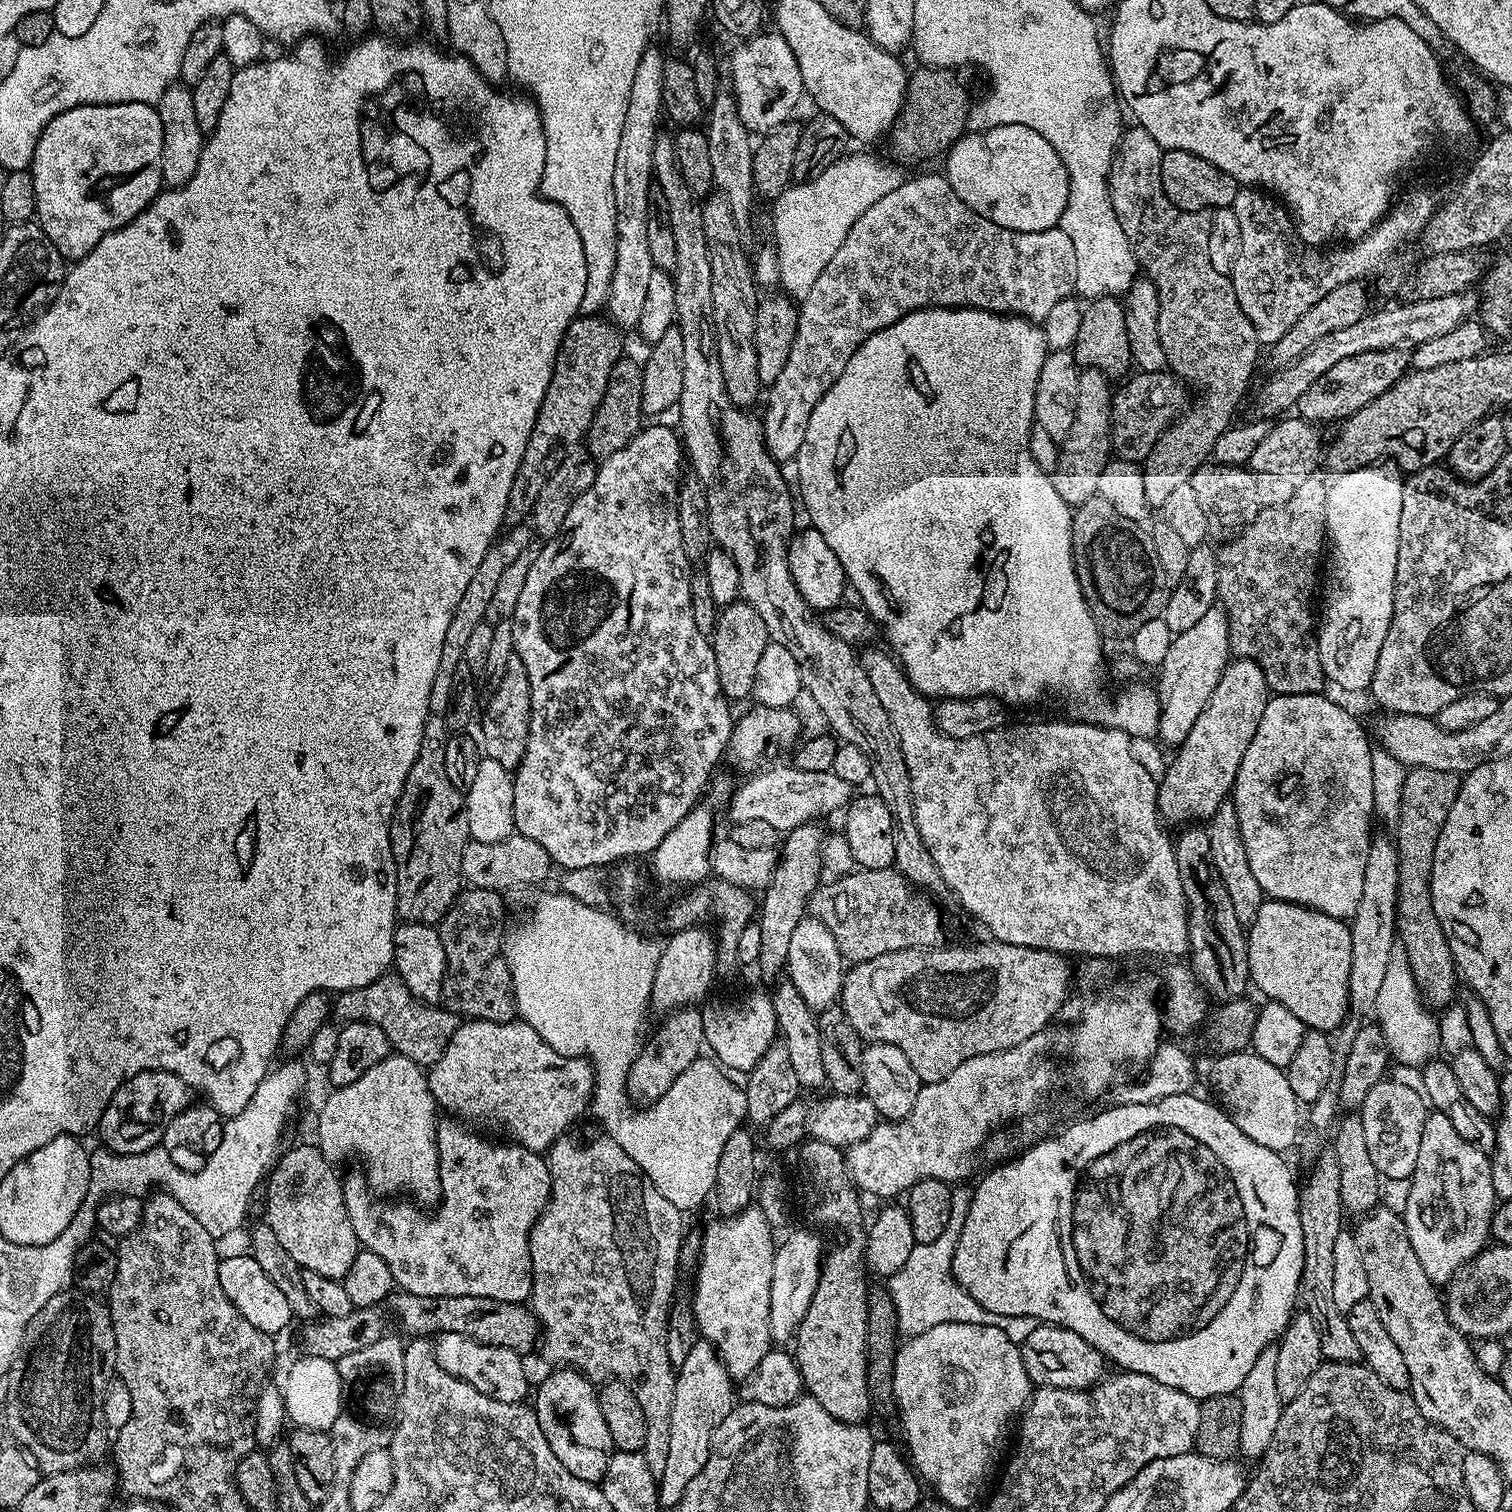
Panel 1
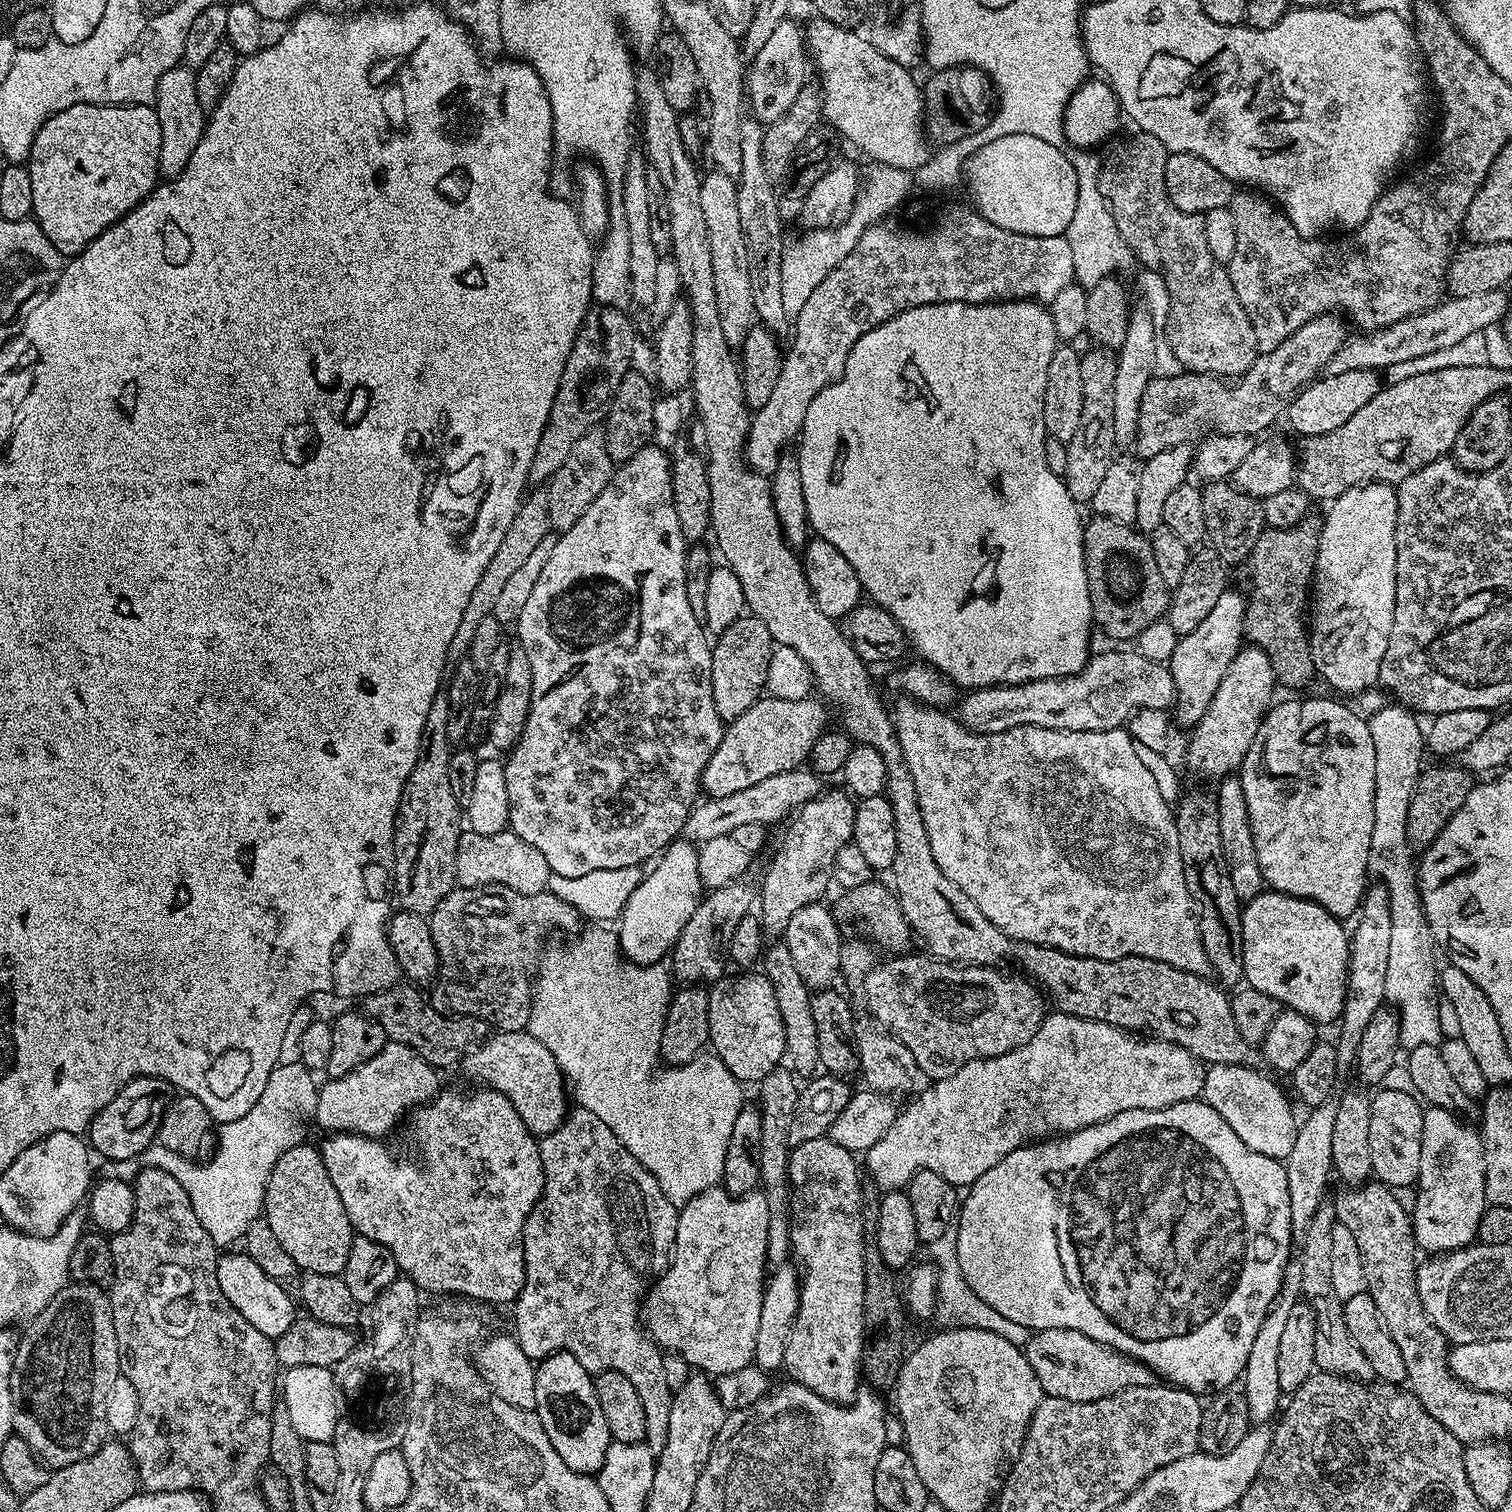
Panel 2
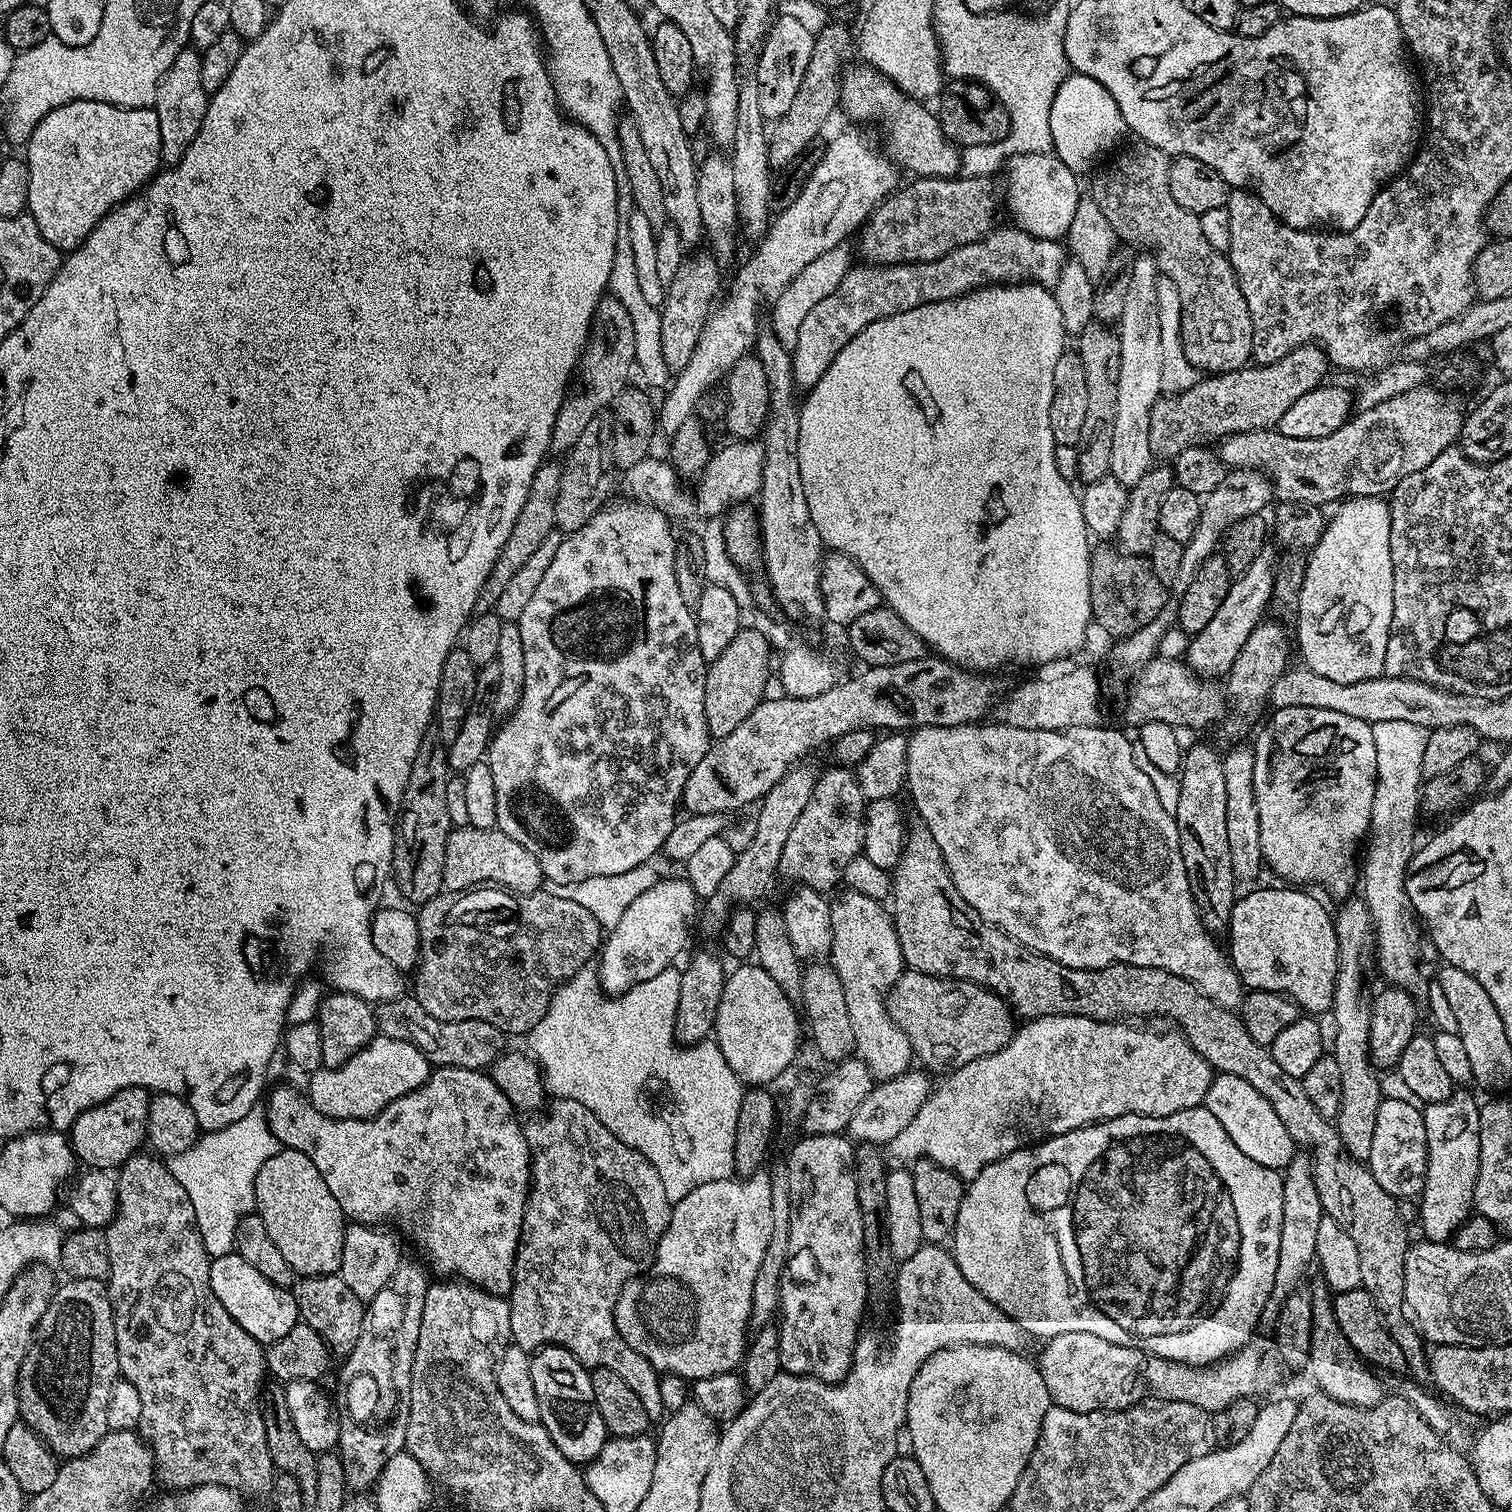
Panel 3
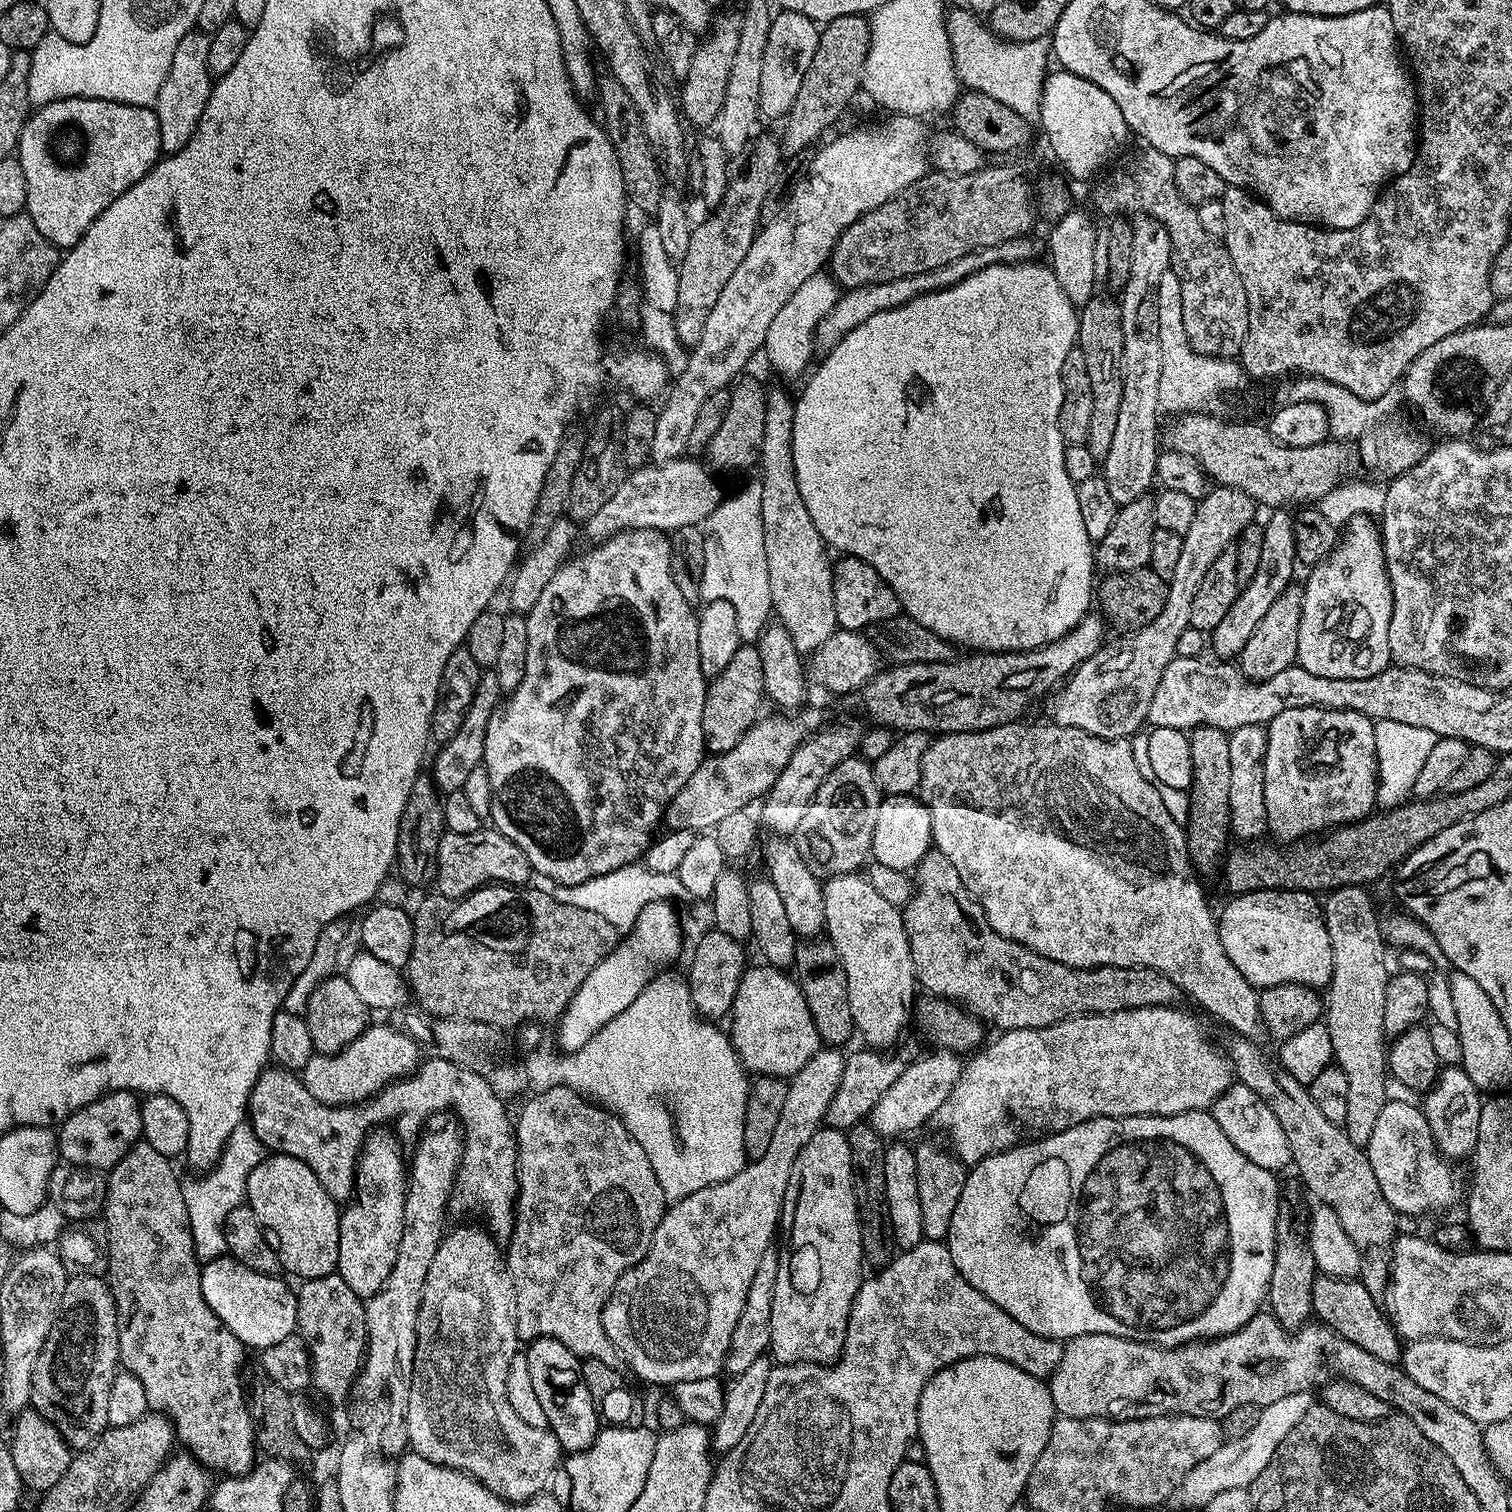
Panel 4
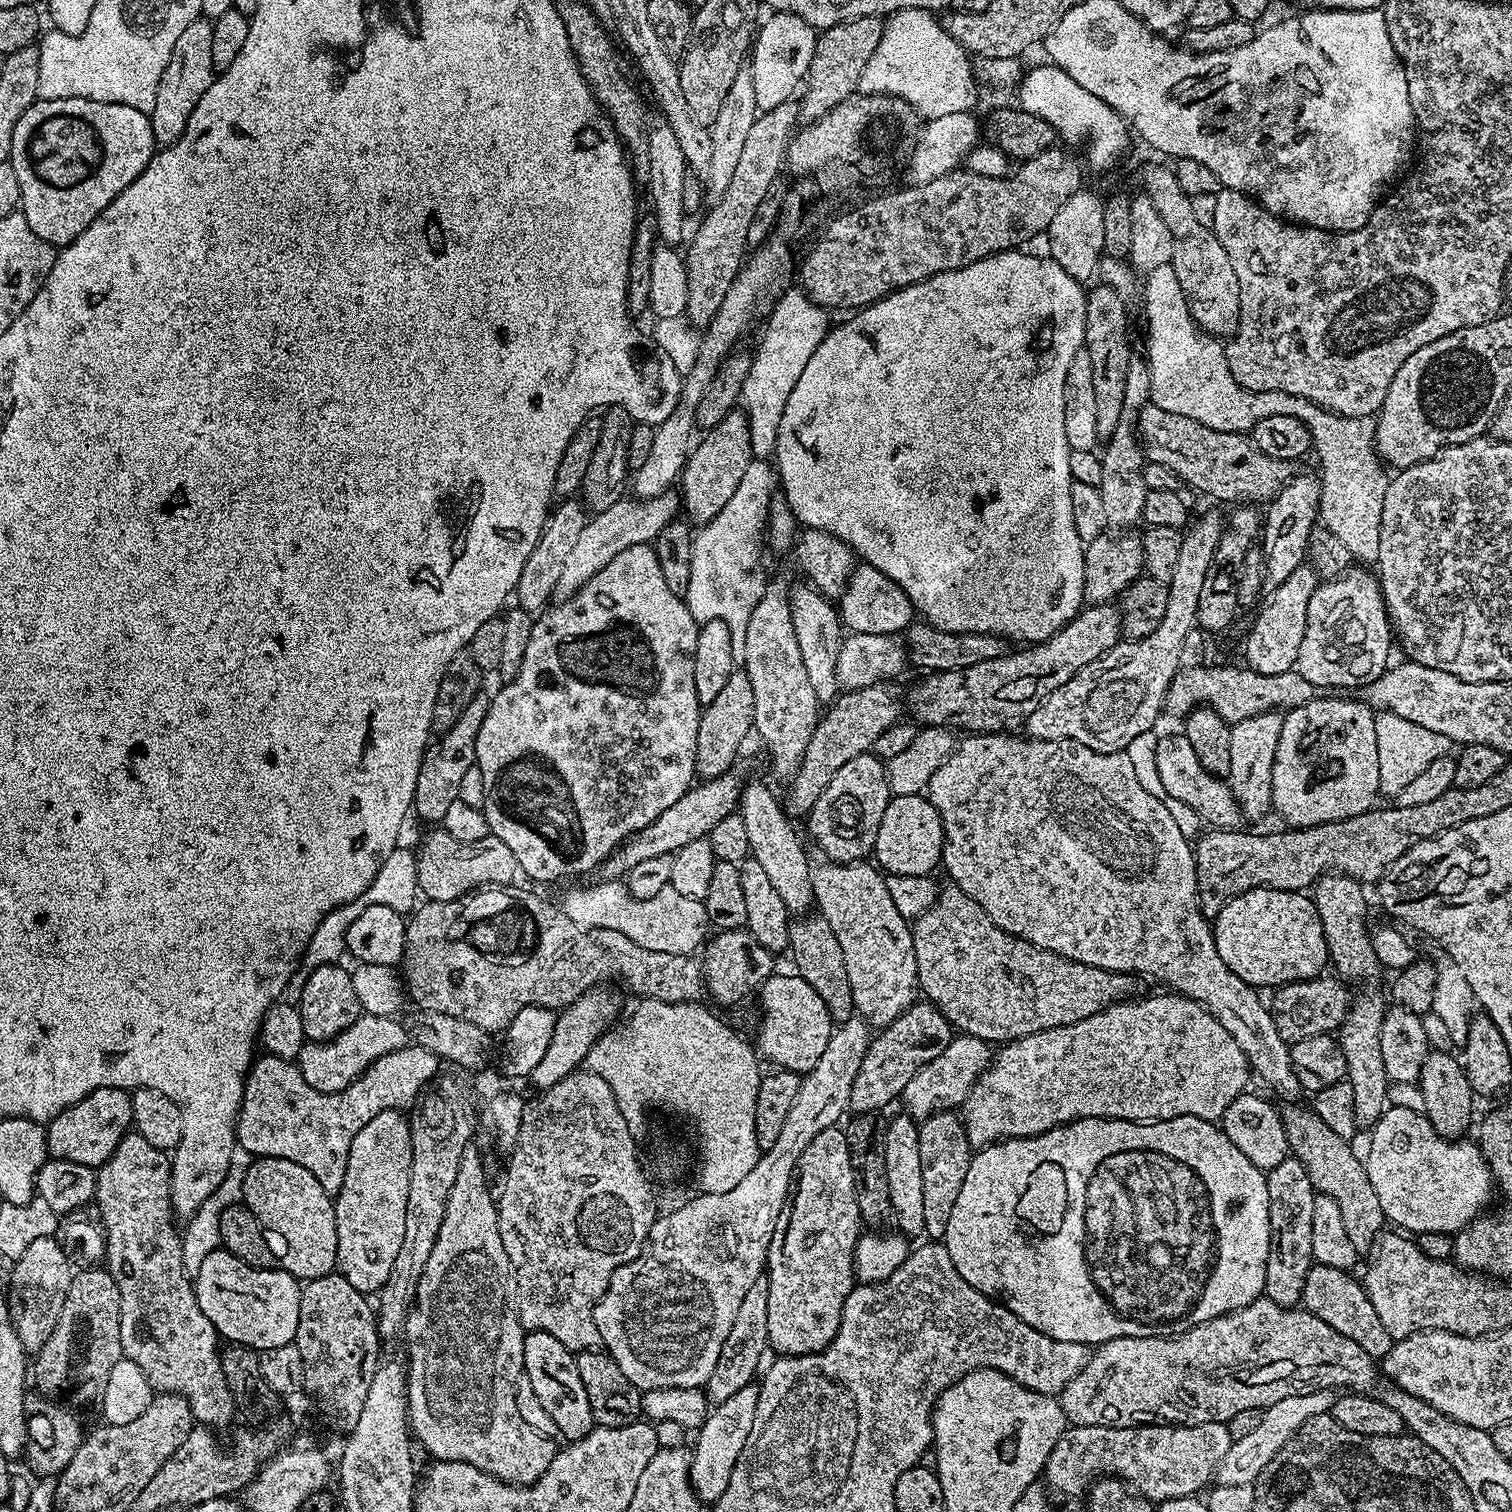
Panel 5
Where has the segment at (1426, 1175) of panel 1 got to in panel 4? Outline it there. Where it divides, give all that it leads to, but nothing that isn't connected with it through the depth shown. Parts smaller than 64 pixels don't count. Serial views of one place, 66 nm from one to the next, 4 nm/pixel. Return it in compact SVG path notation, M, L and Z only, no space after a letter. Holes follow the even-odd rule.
M1444 1066L1439 1069L1436 1083L1422 1100L1422 1111L1430 1126L1436 1148L1441 1156L1455 1162L1471 1157L1478 1142L1478 1118L1482 1096L1460 1066Z

